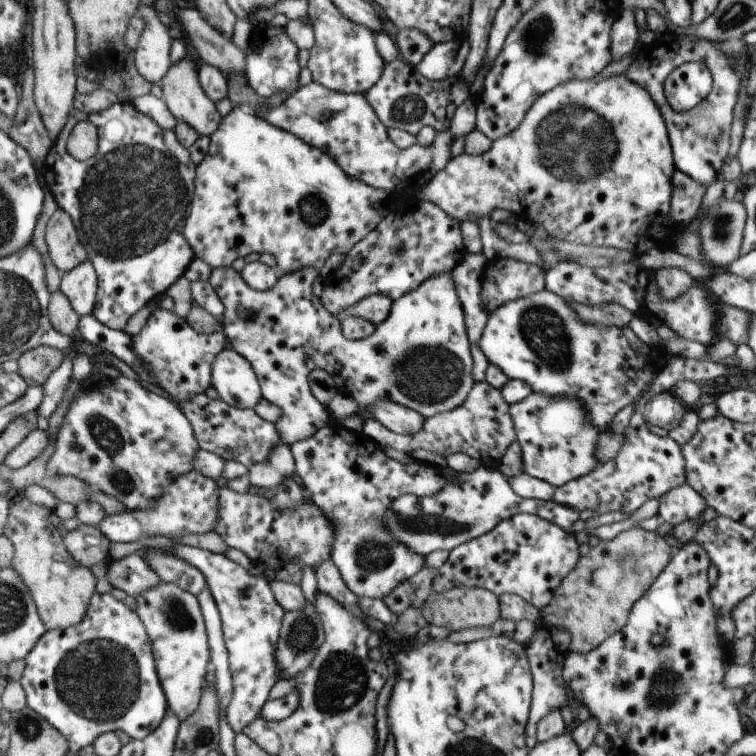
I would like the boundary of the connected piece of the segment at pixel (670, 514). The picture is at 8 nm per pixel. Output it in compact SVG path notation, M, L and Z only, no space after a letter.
M688 483L666 492L659 502L658 515L664 527L675 527L686 520L698 520L708 504Z

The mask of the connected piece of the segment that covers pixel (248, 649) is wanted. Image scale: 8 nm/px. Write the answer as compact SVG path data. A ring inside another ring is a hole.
M177 542L168 550L168 554L200 569L214 596L221 616L234 686L232 702L226 710L226 716L235 734L243 732L259 717L262 706L270 699L272 687L280 680L280 666L276 666L276 649L285 610L276 602L267 579L250 574L247 568L232 562L232 559L224 555Z

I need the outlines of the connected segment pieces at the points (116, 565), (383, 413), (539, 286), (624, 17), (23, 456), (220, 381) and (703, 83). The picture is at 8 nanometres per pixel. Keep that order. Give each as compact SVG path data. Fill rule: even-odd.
M140 552L112 560L107 565L106 580L114 589L123 590L128 596L140 596L142 592L158 586L161 582Z
M380 400L372 404L370 416L380 421L388 430L404 437L420 432L425 421L419 412L392 400Z
M510 257L487 261L481 278L481 305L487 315L496 308L546 289L545 270Z
M630 8L619 9L618 17L612 25L610 32L610 54L612 61L617 62L627 58L636 48L639 40L639 30L634 19L634 10Z
M36 428L10 451L3 463L7 468L22 468L40 456L50 442L54 442L54 436L51 441L47 430Z
M229 345L216 358L211 386L228 406L240 409L254 409L263 397L251 363Z
M692 61L669 72L665 95L674 112L688 112L710 94L713 76L704 63Z

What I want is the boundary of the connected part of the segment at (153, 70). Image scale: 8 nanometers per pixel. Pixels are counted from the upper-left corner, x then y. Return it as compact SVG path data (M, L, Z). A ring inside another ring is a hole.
M140 6L138 9L146 26L135 48L135 65L142 78L160 84L170 69L170 34L153 8Z

